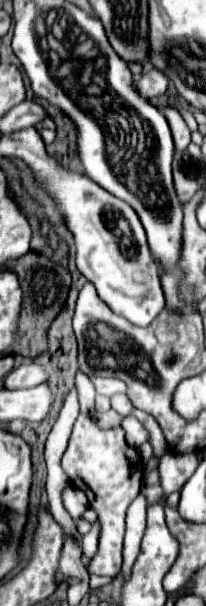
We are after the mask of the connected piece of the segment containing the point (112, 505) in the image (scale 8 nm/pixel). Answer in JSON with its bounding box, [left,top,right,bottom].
[63,415,143,577]

